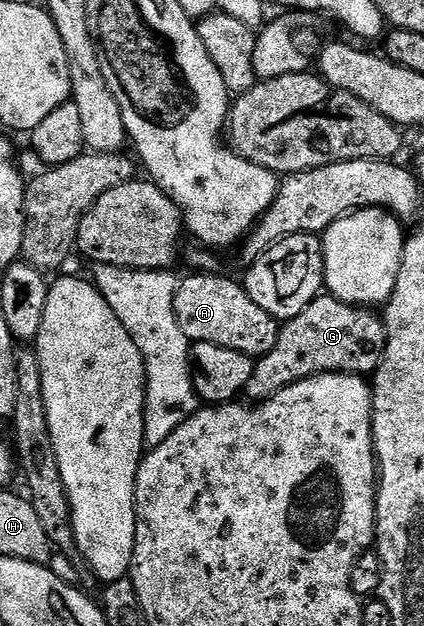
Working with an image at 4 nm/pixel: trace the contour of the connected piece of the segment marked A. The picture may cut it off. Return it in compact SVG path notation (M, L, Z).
M189 273L186 279L182 278L177 285L175 293L175 317L179 321L179 329L193 343L210 343L211 345L223 345L227 349L235 349L244 355L260 357L269 355L271 349L275 349L277 332L279 330L278 320L274 319L267 309L259 309L255 301L245 291L240 282L233 279L224 279L221 273Z

